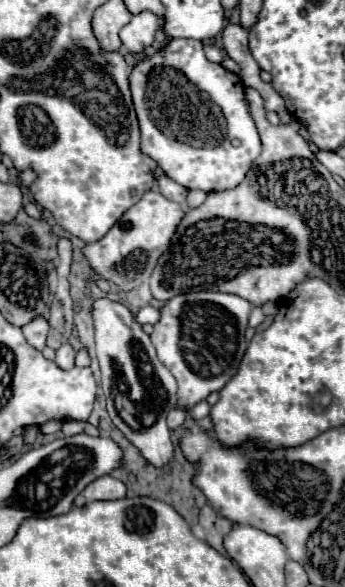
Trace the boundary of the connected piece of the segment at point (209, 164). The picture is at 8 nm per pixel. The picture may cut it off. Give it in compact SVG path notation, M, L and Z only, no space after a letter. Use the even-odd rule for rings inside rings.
M170 39L162 51L138 61L130 71L130 93L140 123L142 153L152 157L172 181L186 189L202 189L206 193L234 189L238 183L242 183L250 163L262 151L256 125L244 99L242 79L236 73L226 71L220 63L208 61L202 51L202 43L196 39ZM212 129L218 129L222 139L212 135Z

